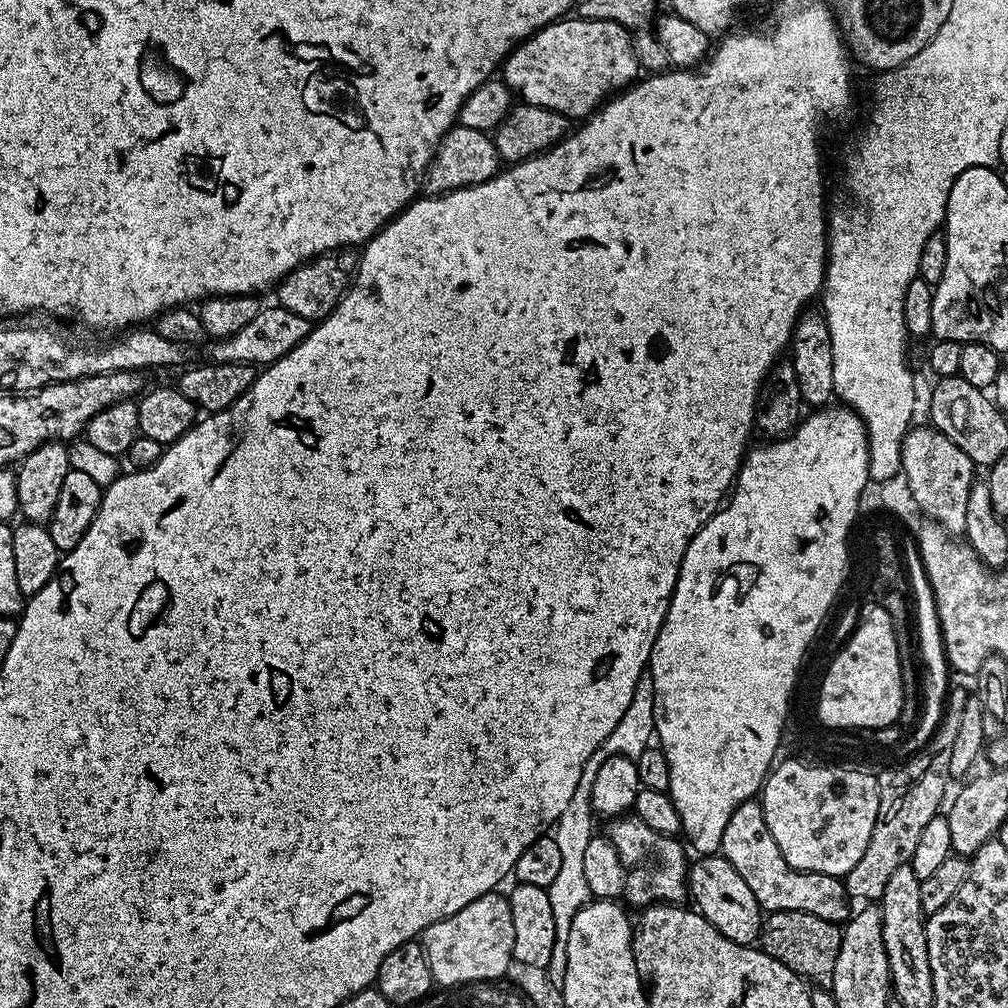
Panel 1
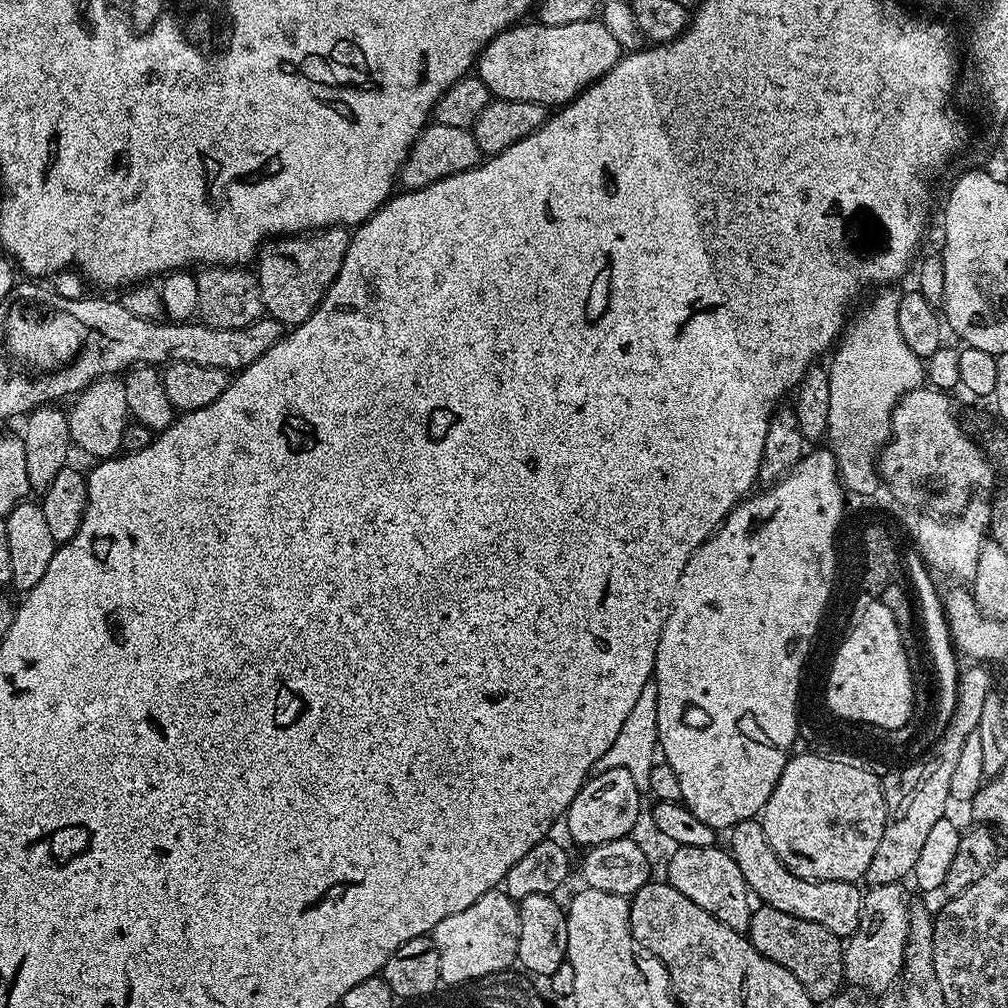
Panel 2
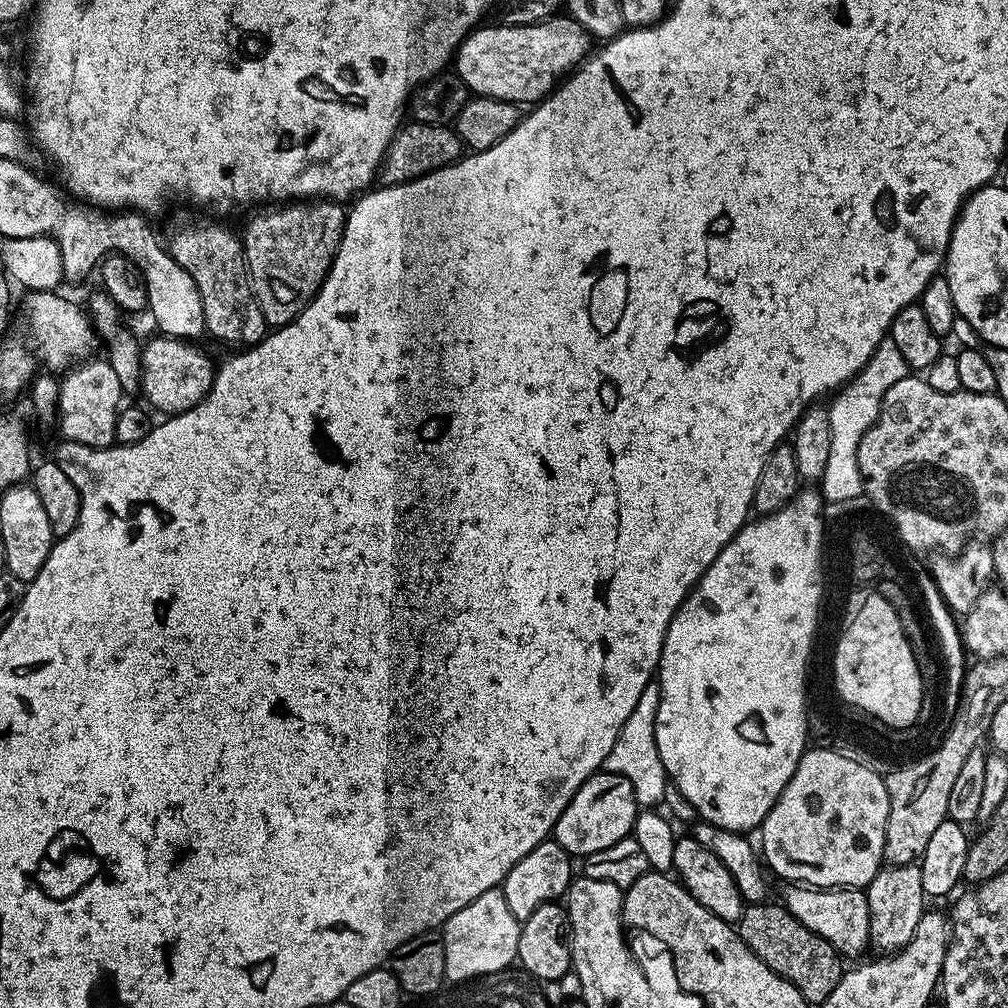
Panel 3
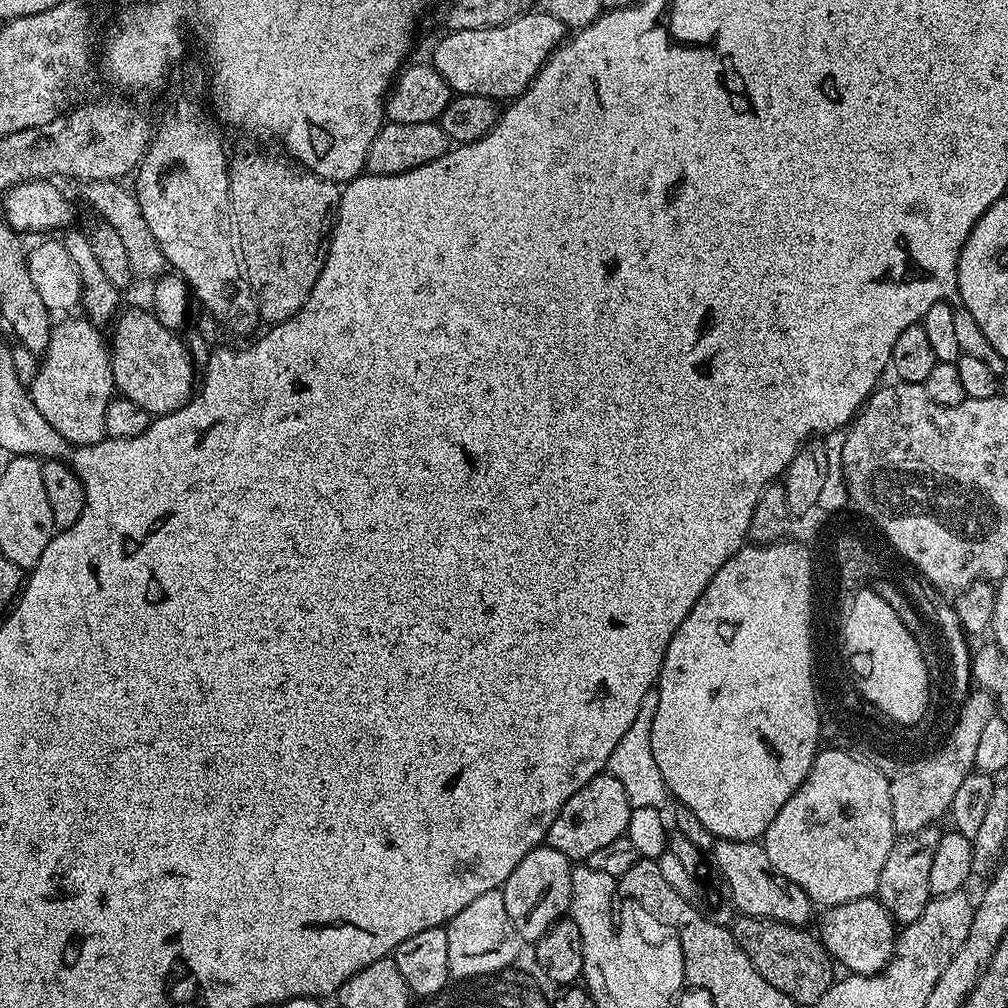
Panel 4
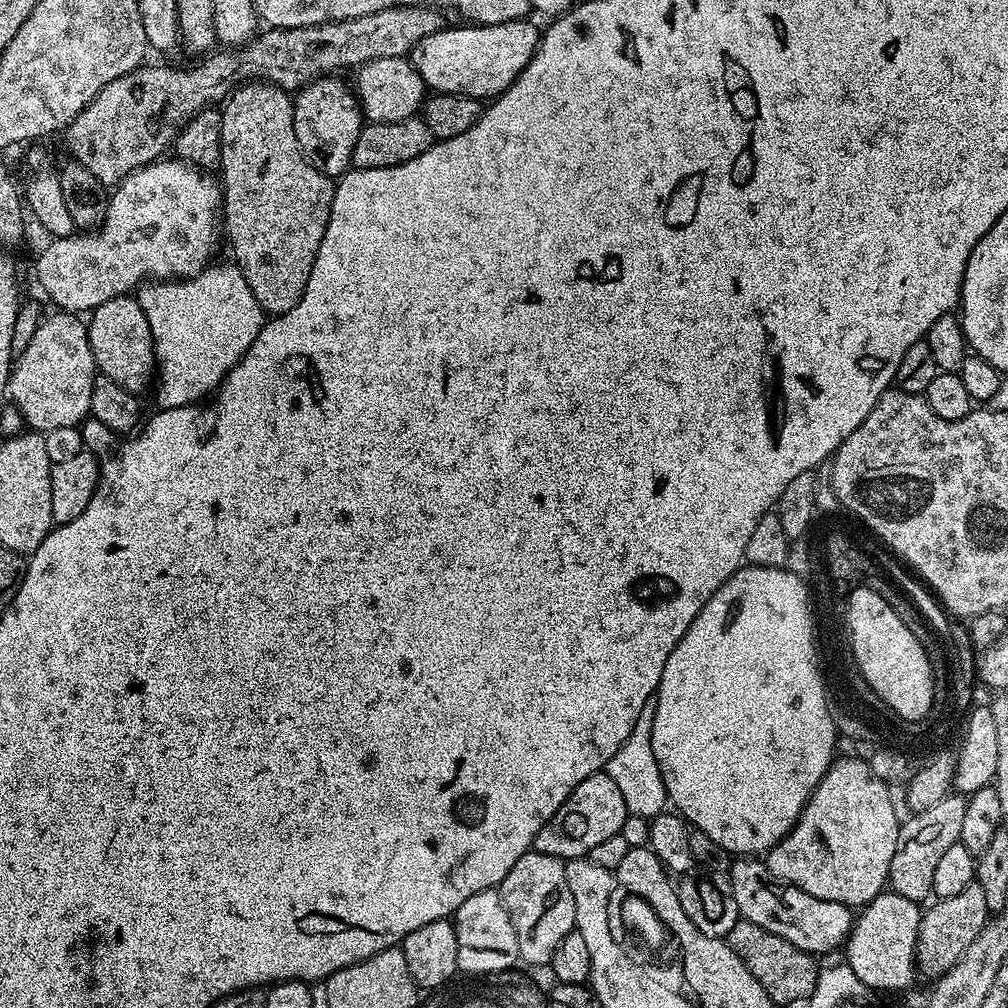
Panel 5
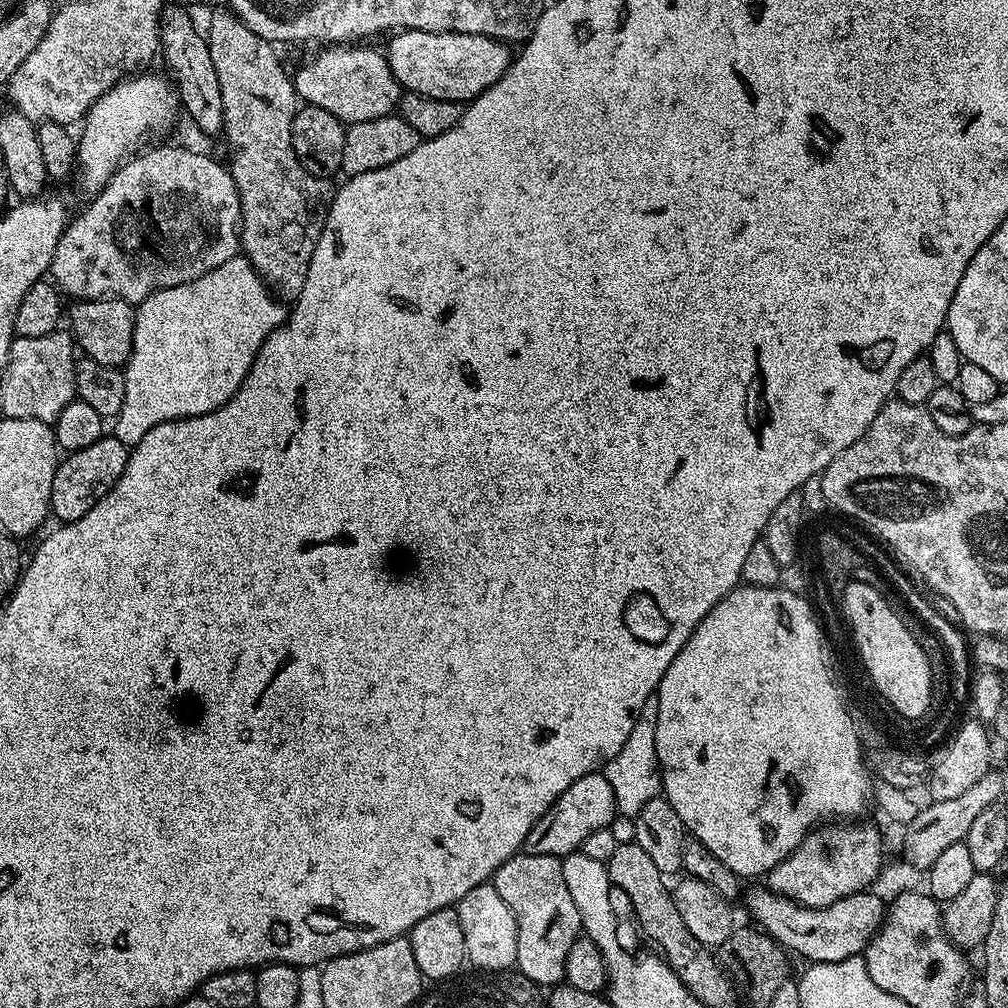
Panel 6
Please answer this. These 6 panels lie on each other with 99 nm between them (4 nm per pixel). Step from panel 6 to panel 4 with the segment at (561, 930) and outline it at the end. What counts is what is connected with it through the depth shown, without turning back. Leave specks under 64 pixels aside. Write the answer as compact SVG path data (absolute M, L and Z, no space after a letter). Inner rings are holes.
M541 846L529 850L526 858L522 858L522 862L510 870L510 878L506 878L502 891L506 898L506 914L510 914L510 922L514 922L514 930L521 941L540 940L548 927L571 909L570 882L573 867L573 861L566 854Z

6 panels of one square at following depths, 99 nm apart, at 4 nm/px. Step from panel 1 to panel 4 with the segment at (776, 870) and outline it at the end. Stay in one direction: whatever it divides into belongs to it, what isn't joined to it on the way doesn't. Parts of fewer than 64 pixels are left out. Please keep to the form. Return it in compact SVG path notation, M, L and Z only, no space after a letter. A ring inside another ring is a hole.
M875 896L858 898L854 902L834 904L820 920L818 939L837 965L853 976L869 976L881 972L892 959L898 935L897 925L888 909Z

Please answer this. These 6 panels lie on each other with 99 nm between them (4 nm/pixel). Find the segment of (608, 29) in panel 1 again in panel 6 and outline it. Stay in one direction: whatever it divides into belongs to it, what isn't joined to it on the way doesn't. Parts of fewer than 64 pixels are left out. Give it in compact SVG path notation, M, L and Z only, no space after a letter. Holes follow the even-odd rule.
M400 30L386 47L388 65L394 70L394 76L400 83L401 89L417 92L426 98L442 98L443 100L458 100L471 102L478 94L482 94L506 70L512 66L513 53L508 53L509 45L502 40L495 40L482 34L458 34L457 32L423 32L422 30Z

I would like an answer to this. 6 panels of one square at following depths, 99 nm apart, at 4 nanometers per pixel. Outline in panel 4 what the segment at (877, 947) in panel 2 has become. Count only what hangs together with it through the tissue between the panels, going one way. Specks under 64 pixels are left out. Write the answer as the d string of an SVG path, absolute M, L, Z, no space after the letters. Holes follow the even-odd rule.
M936 826L923 828L920 832L915 832L913 836L897 839L886 858L886 866L882 866L882 878L878 878L875 897L883 908L888 909L897 925L907 926L918 918L922 918L922 910L926 910L928 901L933 899L930 890L930 866L934 863L934 850L938 850L938 842L942 835L941 829L938 829L939 827Z

